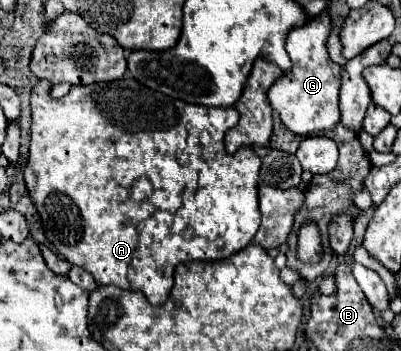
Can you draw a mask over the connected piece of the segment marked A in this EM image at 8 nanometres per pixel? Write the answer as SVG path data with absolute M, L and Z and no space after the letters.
M126 76L114 82L100 82L92 86L72 86L70 92L58 100L48 96L48 82L40 80L32 90L32 142L30 156L24 170L24 182L28 192L42 216L42 226L46 238L56 246L56 252L64 256L70 264L88 270L98 284L114 284L122 290L140 290L150 304L164 304L172 290L174 268L190 260L218 260L226 258L253 241L256 230L260 228L260 208L258 208L258 174L260 160L252 148L240 148L236 154L224 150L224 134L238 124L238 110L230 108L206 108L198 104L186 104L154 92L134 78Z

